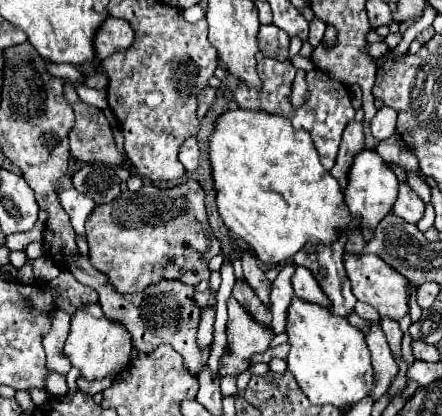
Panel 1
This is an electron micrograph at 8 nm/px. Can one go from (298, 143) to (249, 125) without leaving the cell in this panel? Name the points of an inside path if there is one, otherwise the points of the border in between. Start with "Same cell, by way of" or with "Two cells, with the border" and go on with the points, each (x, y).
Same cell, by way of (296, 144)

